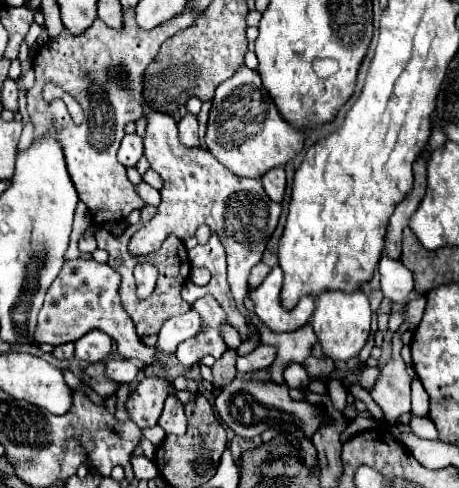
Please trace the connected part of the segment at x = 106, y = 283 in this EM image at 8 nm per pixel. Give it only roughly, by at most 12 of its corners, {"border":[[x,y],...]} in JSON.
{"border":[[82,258],[46,292],[34,342],[76,342],[96,328],[122,358],[154,366],[122,306],[120,274]]}

